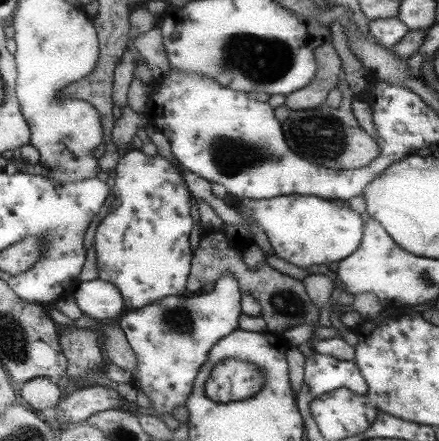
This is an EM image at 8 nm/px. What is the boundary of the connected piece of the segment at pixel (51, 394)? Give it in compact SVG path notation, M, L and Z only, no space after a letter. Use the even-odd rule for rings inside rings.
M33 378L29 382L23 382L20 394L36 413L47 408L55 409L60 401L56 382L48 378Z

